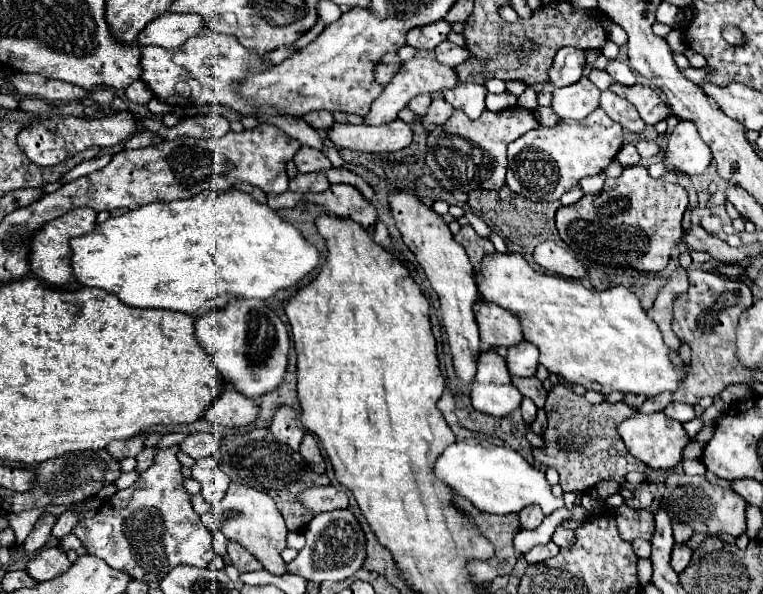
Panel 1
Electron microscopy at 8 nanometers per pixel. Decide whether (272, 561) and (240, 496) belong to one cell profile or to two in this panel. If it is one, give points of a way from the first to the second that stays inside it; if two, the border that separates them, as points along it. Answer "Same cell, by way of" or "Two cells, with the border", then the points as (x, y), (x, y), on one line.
Same cell, by way of (270, 554)

